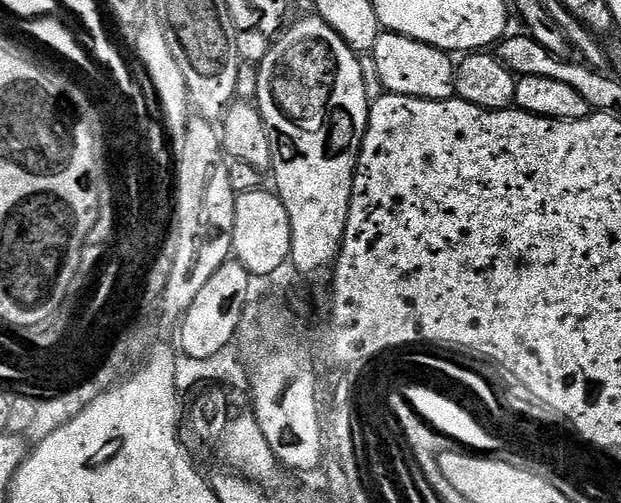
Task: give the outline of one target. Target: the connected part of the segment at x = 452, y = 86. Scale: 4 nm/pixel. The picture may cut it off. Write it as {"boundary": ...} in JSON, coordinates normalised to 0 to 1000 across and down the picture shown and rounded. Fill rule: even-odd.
{"boundary":[[[620,60],[597,107],[609,129],[609,153],[620,183],[675,197],[726,197],[734,189],[734,125],[720,101],[709,101],[638,62]]]}

